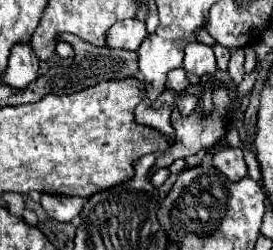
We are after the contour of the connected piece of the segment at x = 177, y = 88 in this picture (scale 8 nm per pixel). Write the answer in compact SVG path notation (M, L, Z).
M177 68L171 70L167 75L166 86L169 90L181 94L189 86L189 80L185 76L185 70L183 68Z

